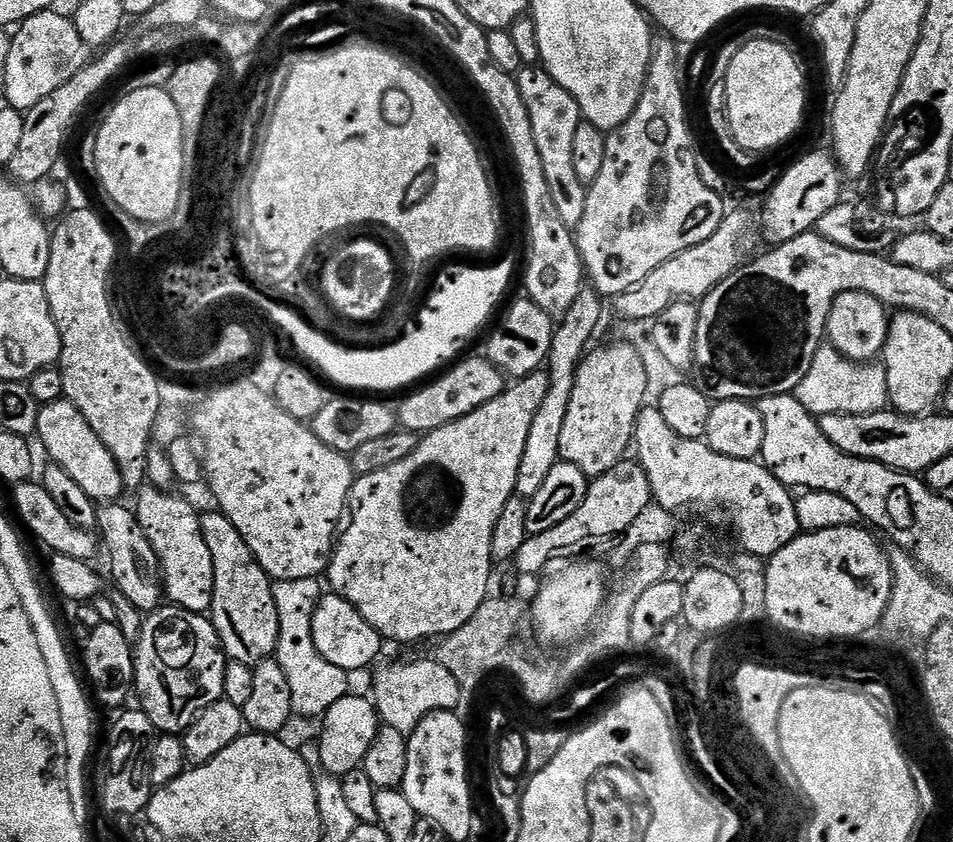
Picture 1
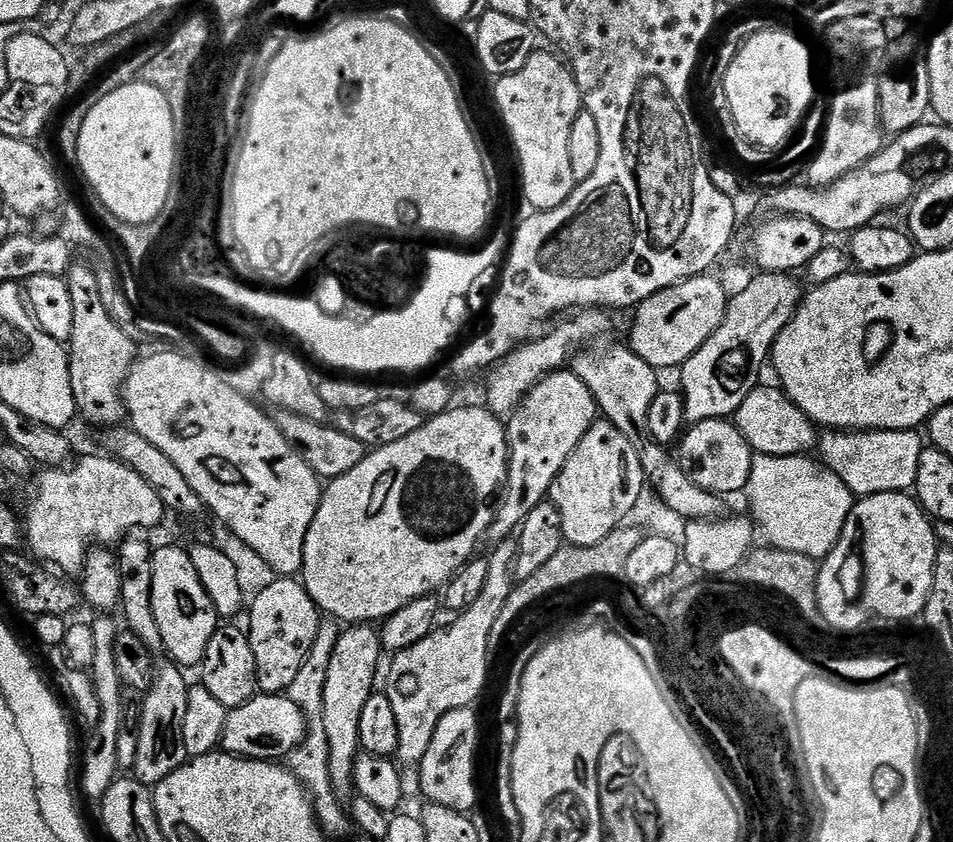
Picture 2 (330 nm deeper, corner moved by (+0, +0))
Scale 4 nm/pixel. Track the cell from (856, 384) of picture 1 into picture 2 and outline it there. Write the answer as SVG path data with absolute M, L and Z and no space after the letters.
M824 430L818 436L821 461L846 482L853 497L863 498L887 492L908 492L915 489L918 458L922 458L926 440L919 431L882 430L881 432L845 432Z

